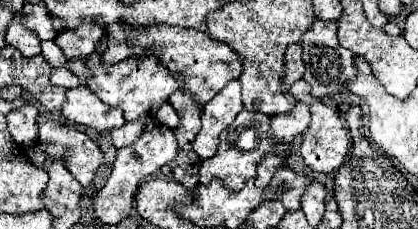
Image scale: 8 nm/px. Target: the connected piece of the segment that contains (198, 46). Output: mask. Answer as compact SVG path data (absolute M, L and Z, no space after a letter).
M109 24L107 26L109 36L109 50L101 54L101 60L107 64L117 64L131 56L147 56L153 52L177 78L179 84L189 90L197 98L197 102L207 104L229 80L235 80L241 76L243 62L241 56L231 46L225 46L223 42L217 42L209 38L207 32L199 30L181 30L167 24L155 24L153 28L147 26L129 26L129 24Z

